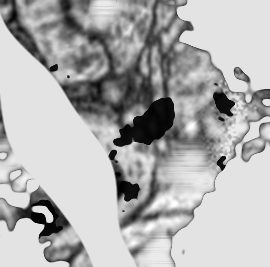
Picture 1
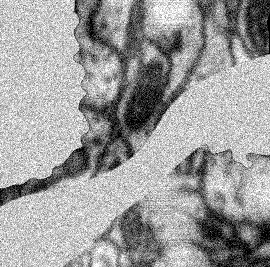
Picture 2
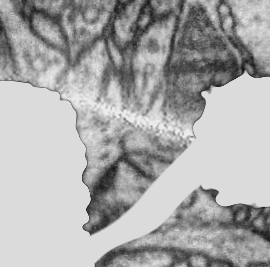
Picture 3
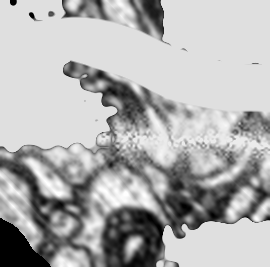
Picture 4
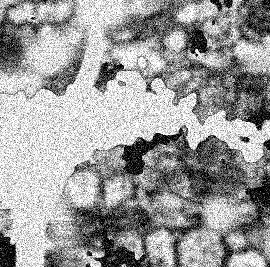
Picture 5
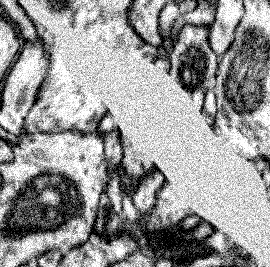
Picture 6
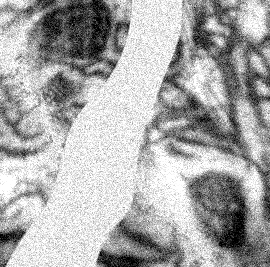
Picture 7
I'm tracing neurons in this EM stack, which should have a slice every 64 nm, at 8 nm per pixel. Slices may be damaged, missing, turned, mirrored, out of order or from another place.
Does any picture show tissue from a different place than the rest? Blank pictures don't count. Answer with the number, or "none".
5

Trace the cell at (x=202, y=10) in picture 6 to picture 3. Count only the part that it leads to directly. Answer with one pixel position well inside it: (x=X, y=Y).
(x=168, y=0)

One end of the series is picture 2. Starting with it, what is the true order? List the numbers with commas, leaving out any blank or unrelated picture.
2, 4, 6, 7, 1, 3

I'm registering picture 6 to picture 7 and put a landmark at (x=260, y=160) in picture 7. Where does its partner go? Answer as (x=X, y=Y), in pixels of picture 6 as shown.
(x=94, y=244)

